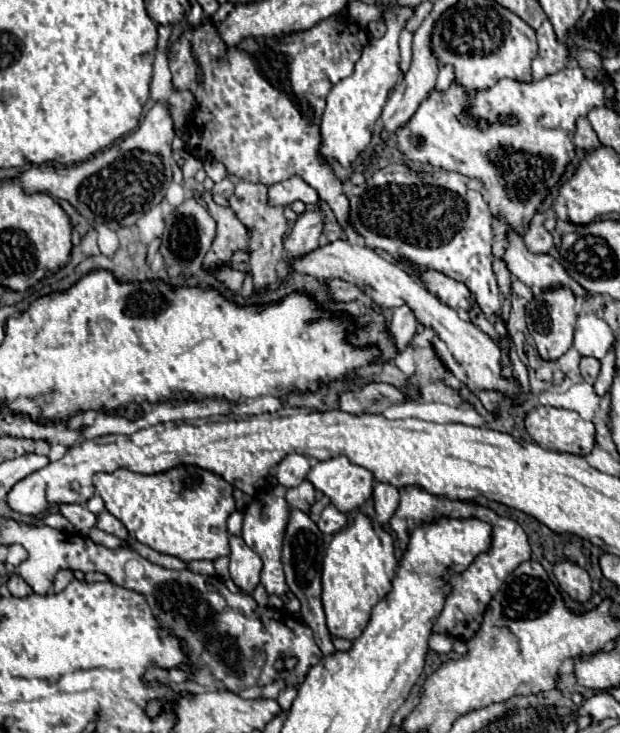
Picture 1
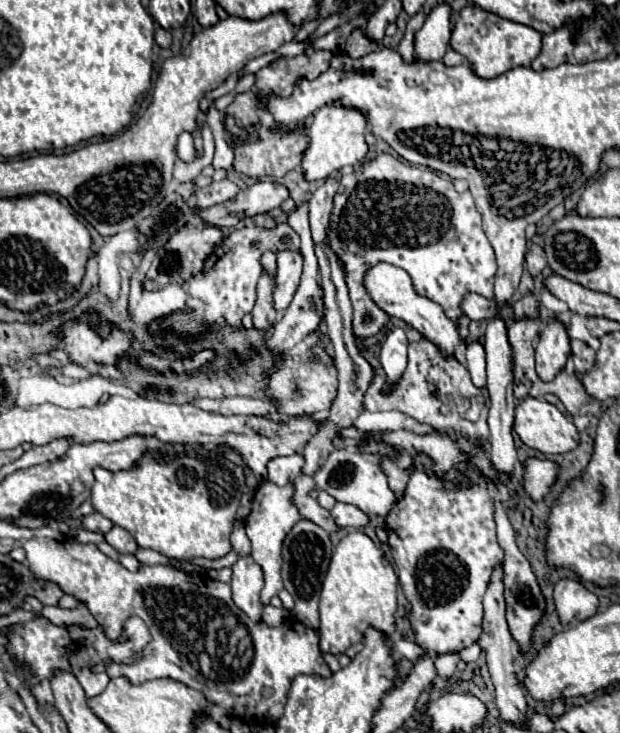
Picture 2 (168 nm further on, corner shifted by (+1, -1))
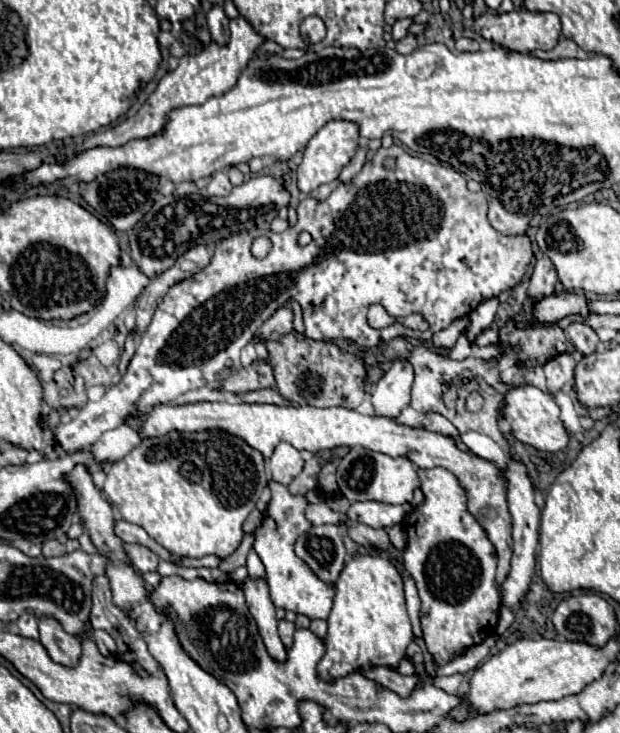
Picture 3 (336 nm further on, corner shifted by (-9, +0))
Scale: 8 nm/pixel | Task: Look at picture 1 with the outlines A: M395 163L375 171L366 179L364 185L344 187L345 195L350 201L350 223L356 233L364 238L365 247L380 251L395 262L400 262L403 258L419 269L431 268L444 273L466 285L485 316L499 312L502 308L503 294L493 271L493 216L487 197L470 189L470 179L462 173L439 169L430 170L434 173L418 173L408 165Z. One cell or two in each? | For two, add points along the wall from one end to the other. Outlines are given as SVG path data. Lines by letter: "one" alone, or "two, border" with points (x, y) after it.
A: one

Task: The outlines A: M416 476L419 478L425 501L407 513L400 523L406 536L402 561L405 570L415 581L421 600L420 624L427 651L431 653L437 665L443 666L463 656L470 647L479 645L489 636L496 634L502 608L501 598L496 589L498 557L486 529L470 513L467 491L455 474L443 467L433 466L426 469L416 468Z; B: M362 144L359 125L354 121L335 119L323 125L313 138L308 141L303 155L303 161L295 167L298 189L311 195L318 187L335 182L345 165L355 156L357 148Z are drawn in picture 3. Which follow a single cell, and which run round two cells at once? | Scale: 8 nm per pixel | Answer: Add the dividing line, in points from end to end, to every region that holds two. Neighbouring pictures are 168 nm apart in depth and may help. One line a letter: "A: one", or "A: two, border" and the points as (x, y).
A: one
B: one

